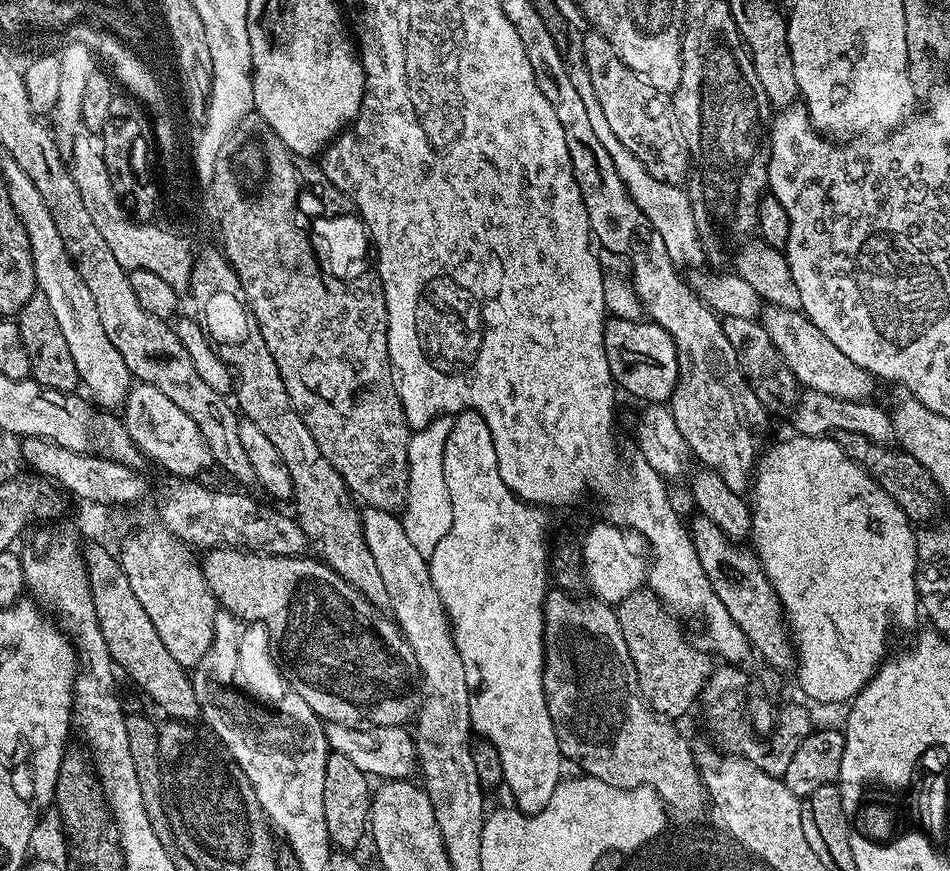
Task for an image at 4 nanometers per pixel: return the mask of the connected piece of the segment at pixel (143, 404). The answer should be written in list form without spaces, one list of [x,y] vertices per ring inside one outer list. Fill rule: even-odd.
[[[133,383],[122,405],[122,421],[130,438],[160,468],[173,472],[176,478],[196,478],[203,468],[212,468],[214,461],[206,440],[188,414],[183,413],[162,390],[149,384]]]

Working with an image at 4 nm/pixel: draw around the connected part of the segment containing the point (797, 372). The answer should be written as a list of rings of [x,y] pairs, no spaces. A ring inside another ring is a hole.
[[[768,306],[763,309],[762,323],[770,342],[805,389],[842,400],[867,401],[871,397],[868,395],[874,385],[873,376],[862,370],[862,366],[850,362],[850,358],[846,358],[846,354],[842,354],[842,350],[838,350],[838,346],[834,346],[834,342],[830,342],[830,338],[826,338],[826,334],[822,334],[822,330],[818,330],[803,311]]]

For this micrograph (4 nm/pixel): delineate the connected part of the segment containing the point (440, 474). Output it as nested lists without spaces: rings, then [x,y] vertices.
[[[451,415],[438,416],[426,427],[415,429],[408,437],[408,493],[404,499],[402,519],[406,538],[410,538],[414,550],[425,558],[432,556],[434,546],[446,538],[454,518],[450,490],[446,490],[446,474],[442,470],[442,454],[446,450],[446,438],[450,438],[452,422]]]

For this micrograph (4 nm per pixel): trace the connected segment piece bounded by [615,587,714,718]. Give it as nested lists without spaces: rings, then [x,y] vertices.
[[[647,587],[622,598],[615,610],[638,674],[640,694],[649,708],[658,716],[676,718],[672,716],[684,716],[695,704],[697,707],[700,692],[714,667],[713,657],[688,641],[687,634],[680,629],[681,621]]]

